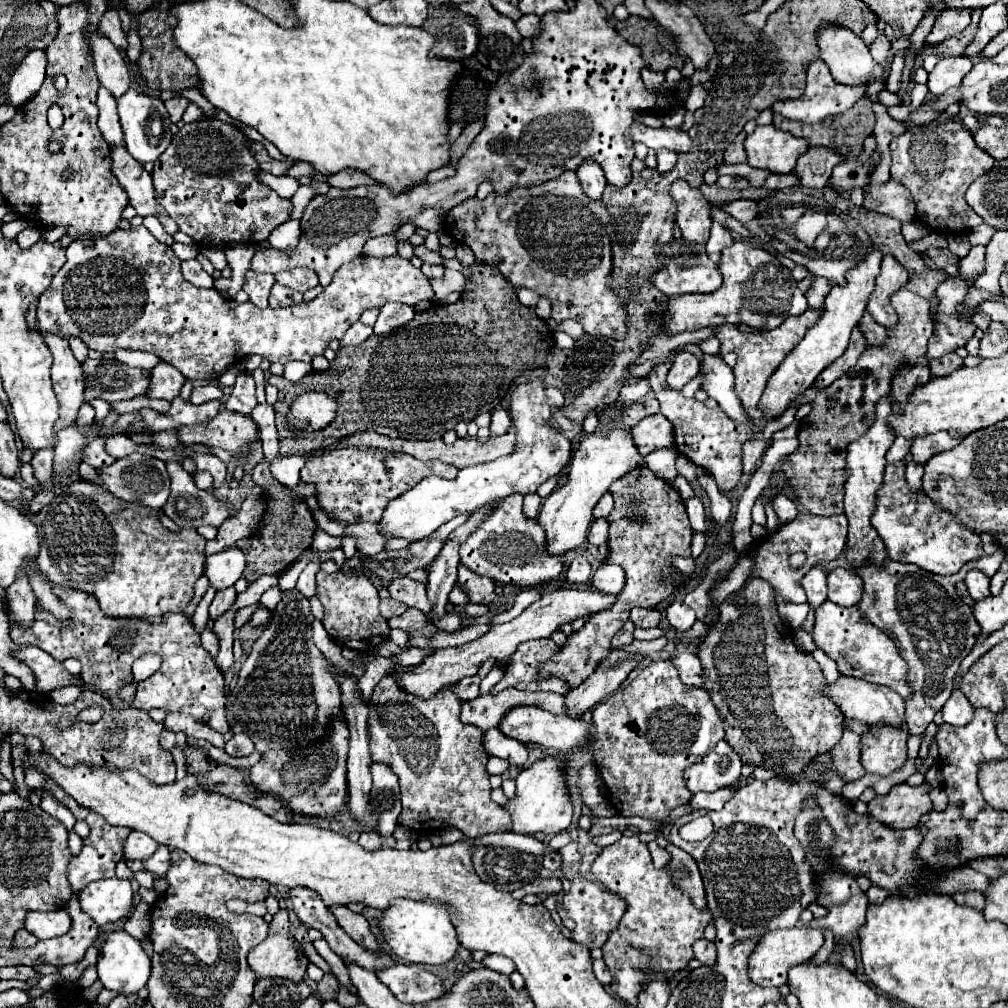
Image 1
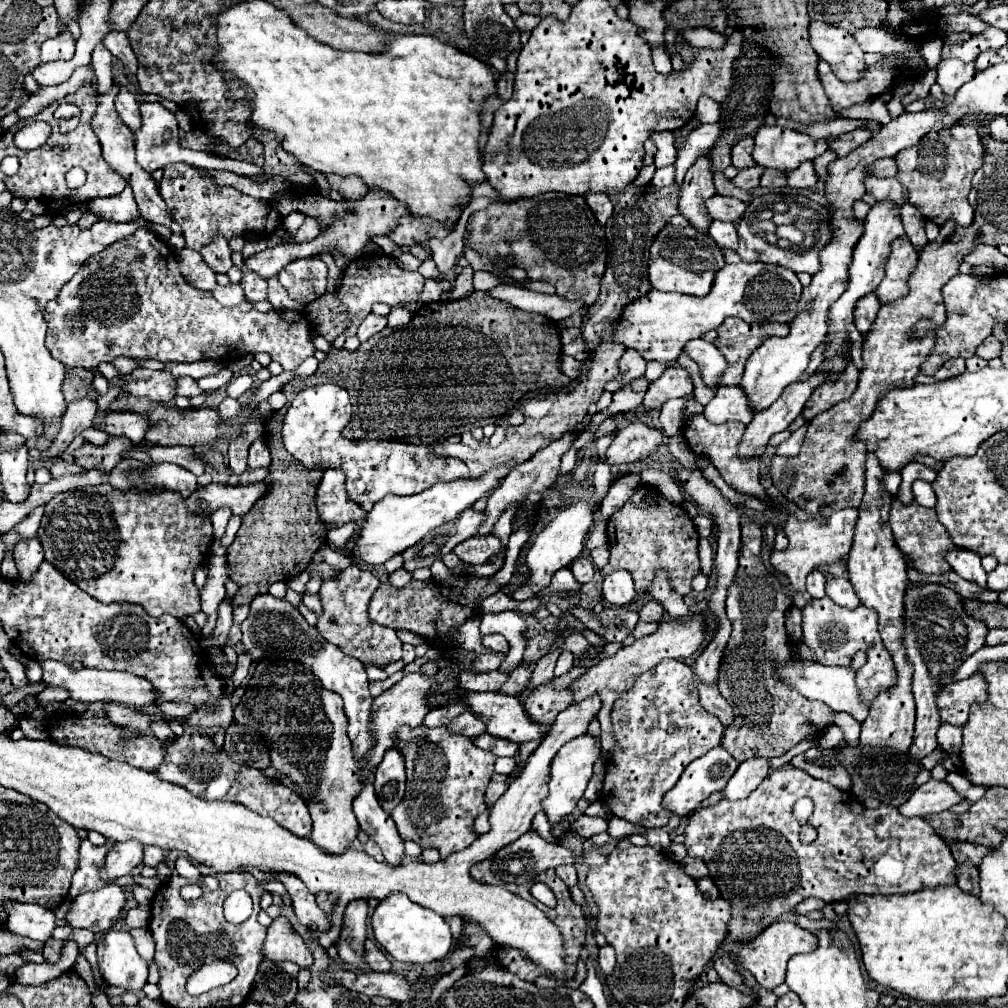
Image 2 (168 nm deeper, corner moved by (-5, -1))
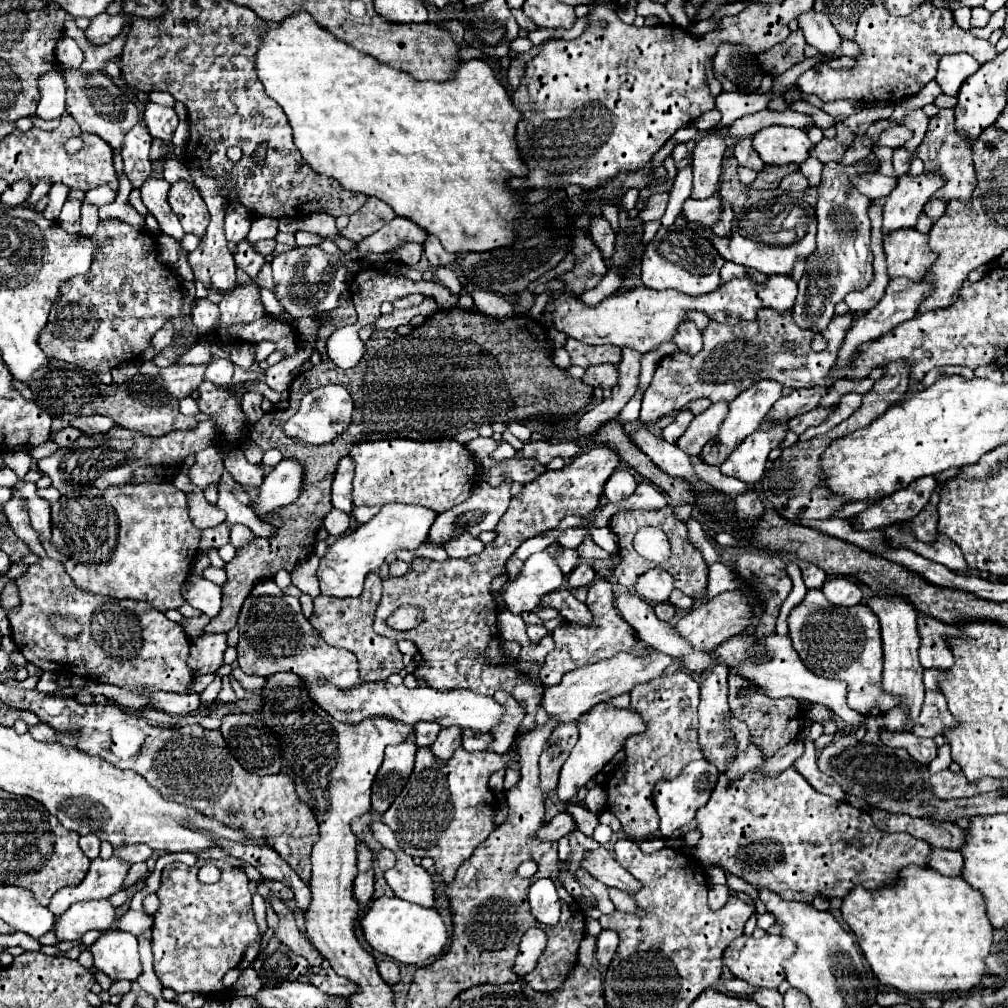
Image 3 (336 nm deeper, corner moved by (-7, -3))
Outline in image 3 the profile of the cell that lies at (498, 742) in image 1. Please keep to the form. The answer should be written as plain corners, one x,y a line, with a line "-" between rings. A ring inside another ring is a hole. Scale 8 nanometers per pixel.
464,730
464,738
462,738
462,746
470,752
476,750
486,750
492,744
492,734
474,734
474,730

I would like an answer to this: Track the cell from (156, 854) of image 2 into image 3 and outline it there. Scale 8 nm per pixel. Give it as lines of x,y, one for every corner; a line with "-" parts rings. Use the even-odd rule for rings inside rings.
120,846
118,850
114,850
114,854
118,854
120,858
124,858
126,862
134,864
134,862
146,862
152,856
152,850
148,846

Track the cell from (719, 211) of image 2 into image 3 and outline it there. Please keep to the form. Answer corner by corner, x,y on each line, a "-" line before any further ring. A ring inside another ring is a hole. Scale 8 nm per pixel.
714,194
714,196
704,198
704,200
688,198
684,202
682,214
684,214
686,220
696,220
696,222
702,222
706,226
712,226
712,224
716,224
720,220
722,198
720,198
720,194

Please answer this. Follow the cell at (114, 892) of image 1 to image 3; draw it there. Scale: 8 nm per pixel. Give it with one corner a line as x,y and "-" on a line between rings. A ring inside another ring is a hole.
108,900
76,902
56,922
58,940
80,940
88,930
106,932
116,920
116,908

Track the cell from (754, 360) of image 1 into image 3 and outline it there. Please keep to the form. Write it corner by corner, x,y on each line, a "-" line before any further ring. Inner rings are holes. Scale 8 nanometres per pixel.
728,402
712,404
706,412
694,416
688,430
678,438
676,446
690,456
698,456
702,448
718,434
726,414
728,414

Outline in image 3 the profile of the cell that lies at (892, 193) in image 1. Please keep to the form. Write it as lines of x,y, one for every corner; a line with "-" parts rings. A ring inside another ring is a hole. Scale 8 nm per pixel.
874,172
874,174
862,174
862,176
854,178
852,184
858,192
868,196
870,200
876,200
876,198
884,198
886,194
890,194
890,190
896,188
898,180
892,176
884,176
880,172

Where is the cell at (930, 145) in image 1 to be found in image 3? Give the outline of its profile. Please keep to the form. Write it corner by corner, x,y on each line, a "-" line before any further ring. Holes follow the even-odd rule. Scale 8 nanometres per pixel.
946,128
948,132
944,136
936,136
938,130
928,130
922,144
916,148
916,156
924,162
924,172
926,174
938,174
946,178
946,184
934,192
930,200
960,200
968,204
972,200
972,192
976,188
976,174
974,174
974,164
972,164
972,142
966,136
960,136
954,128

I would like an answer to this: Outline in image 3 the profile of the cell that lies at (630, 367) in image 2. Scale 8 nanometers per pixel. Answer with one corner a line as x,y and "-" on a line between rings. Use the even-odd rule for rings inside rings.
598,364
590,366
586,370
586,376
582,378
590,386
600,388
614,388
618,384
618,366
616,364

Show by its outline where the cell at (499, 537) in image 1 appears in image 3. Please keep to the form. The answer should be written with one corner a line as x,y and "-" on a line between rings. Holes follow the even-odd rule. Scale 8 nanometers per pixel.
462,534
458,538
452,538
446,544
446,552
450,558
468,558
468,556
484,552
484,544
482,544
482,540
472,538
470,534

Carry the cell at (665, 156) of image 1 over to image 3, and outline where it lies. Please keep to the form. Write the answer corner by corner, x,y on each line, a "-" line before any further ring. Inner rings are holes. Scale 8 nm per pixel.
654,192
648,202
646,202
646,208
640,212
640,220
644,222
650,222
650,220
658,220
662,218
664,210
666,210
666,204
668,204
668,198
670,198
670,192

